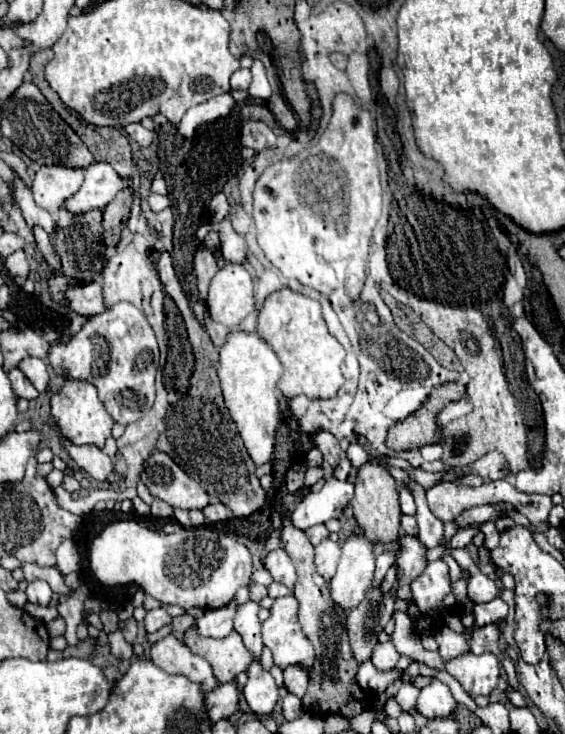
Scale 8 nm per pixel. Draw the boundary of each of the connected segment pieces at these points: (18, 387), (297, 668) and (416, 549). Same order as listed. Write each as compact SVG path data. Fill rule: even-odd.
M12 368L12 370L8 372L8 378L12 380L12 386L14 386L14 390L16 390L16 396L26 398L26 400L32 400L32 398L38 396L38 390L30 384L30 380L22 374L20 368Z
M292 664L284 668L284 686L288 692L294 692L296 696L304 696L308 682L308 670L302 664Z
M400 538L400 546L402 552L396 560L398 568L400 568L400 588L398 588L398 596L404 600L412 600L412 592L410 592L410 582L412 578L416 578L416 574L422 574L422 570L426 568L426 558L424 552L426 548L418 542L418 538Z

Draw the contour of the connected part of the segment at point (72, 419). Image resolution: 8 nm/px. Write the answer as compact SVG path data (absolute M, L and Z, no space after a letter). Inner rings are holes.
M66 378L64 386L56 394L52 394L50 404L52 404L52 418L58 424L64 438L76 444L94 444L98 448L104 448L104 440L110 436L114 420L106 412L104 404L98 400L96 386L92 382Z

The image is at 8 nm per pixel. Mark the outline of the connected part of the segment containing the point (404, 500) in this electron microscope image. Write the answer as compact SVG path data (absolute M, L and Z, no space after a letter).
M408 490L400 492L400 506L402 506L404 514L416 514L416 502L414 502L414 496Z

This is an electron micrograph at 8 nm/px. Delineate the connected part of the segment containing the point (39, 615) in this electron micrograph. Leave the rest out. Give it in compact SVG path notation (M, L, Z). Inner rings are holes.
M28 602L24 610L26 610L32 618L42 620L42 622L50 622L50 620L54 620L54 618L60 616L54 606L38 606L38 604L30 604L30 602Z

